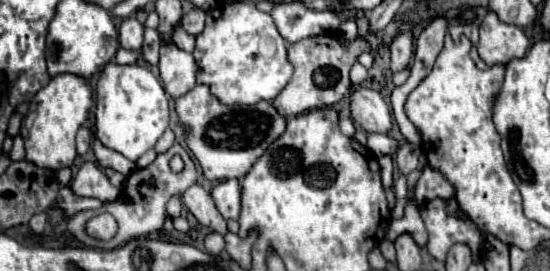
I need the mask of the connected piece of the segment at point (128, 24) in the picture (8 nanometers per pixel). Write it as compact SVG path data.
M127 18L119 26L119 44L125 50L139 50L143 46L143 24L135 18Z

